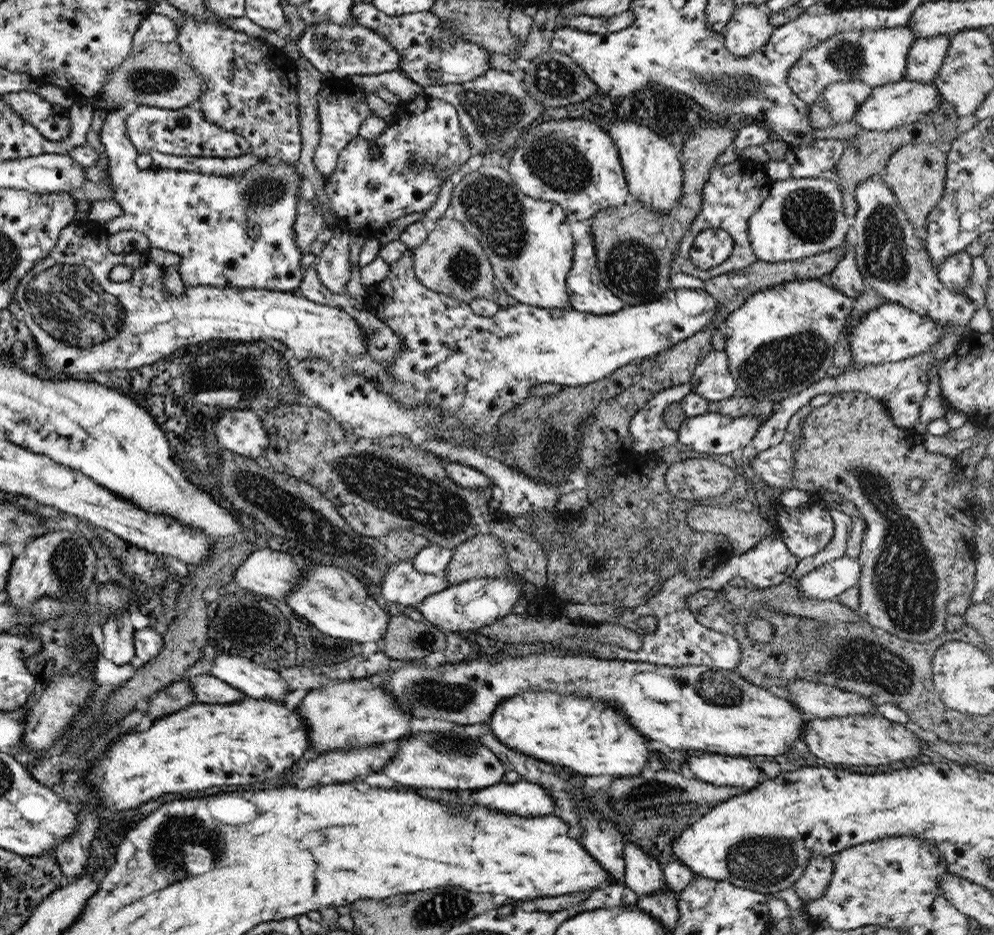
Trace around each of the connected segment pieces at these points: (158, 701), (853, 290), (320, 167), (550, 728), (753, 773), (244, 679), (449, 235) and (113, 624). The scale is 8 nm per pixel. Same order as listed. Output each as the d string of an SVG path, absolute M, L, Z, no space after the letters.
M180 680L160 690L150 701L147 701L148 711L145 715L153 723L164 716L172 715L192 705L195 700L196 697L190 682Z
M846 241L844 256L828 276L832 276L830 279L833 282L832 286L836 286L846 297L855 301L862 296L866 282L856 264L854 242Z
M326 79L319 90L317 109L319 112L319 145L314 151L314 167L324 178L329 176L337 166L340 151L351 141L359 136L359 128L365 120L373 114L368 106L365 94L352 80Z
M525 690L515 694L496 707L488 721L494 736L510 750L523 752L530 758L536 758L556 768L573 772L573 774L584 774L585 776L614 776L628 777L640 774L646 766L648 754L656 751L651 746L654 744L646 740L639 730L630 725L630 718L610 707L603 700L593 698L579 698L577 694L558 694L555 690Z
M692 756L688 766L698 781L716 786L742 787L745 791L756 788L765 774L754 766L752 760L732 758L732 756Z
M218 655L208 661L208 675L237 688L245 696L266 700L284 700L289 687L274 670L258 668L258 664L240 656Z
M440 218L426 240L412 251L417 279L434 292L468 304L492 294L495 274L491 262L479 241L456 218Z
M119 610L111 614L109 619L100 626L104 636L100 655L118 666L128 665L135 656L135 629L130 622L128 610Z

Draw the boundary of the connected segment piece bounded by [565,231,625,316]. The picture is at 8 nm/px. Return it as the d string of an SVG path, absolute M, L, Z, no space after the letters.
M585 231L582 243L575 243L573 263L566 281L570 306L576 312L602 316L625 309L624 303L598 279L599 268L592 232Z

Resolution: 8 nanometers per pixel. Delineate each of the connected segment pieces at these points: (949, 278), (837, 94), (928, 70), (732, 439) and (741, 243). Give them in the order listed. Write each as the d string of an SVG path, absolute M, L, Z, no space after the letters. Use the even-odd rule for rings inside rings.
M964 250L946 258L937 268L939 281L954 292L963 292L973 273L973 258Z
M852 79L832 83L821 94L831 110L835 126L853 120L853 114L873 88L860 79Z
M940 34L914 41L907 56L903 78L914 82L931 82L939 74L951 36Z
M708 411L700 416L685 417L677 430L677 436L682 444L698 453L708 453L710 457L726 454L736 456L756 436L760 425L758 417L732 418L724 413Z
M743 157L724 166L712 168L710 178L706 181L706 186L703 189L702 209L694 219L692 227L686 231L686 235L678 243L677 255L671 260L672 272L688 274L705 281L727 272L732 273L735 270L746 268L748 265L758 261L757 256L753 253L750 241L748 241L748 219L762 206L762 202L770 194L772 186L773 181L764 172L764 166L755 164ZM709 229L719 229L728 232L734 241L734 250L731 252L731 256L722 264L719 264L718 267L704 270L694 266L690 251L696 236Z

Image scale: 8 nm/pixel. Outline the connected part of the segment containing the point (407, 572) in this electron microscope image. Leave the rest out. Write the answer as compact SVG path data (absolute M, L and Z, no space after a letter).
M391 554L389 557L392 558L391 565L388 567L382 586L378 589L381 590L382 596L395 607L419 605L427 596L442 592L442 590L449 587L449 582L445 576L422 574L413 567L412 562L400 561L392 557Z

